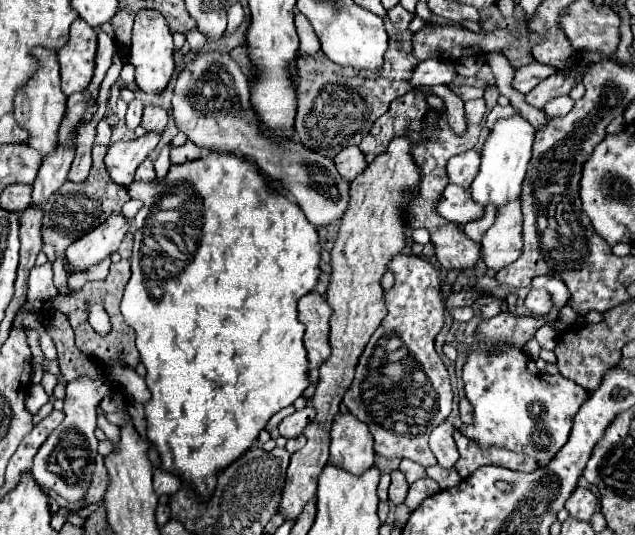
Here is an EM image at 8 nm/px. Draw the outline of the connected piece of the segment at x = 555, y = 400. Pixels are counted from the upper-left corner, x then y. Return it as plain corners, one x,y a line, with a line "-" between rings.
501,346
499,350
469,350
467,362
463,366
463,382
465,382
465,396
471,402
475,416
471,424
463,424
459,432
479,446
501,446
511,452
525,452
527,456
535,458
541,466
545,466
567,442
569,432
573,428
573,418
589,398
589,392
571,382
569,378
557,374
543,374
537,370
535,360
529,358
517,346

